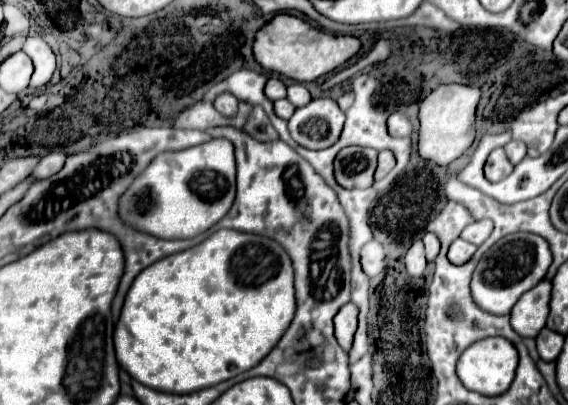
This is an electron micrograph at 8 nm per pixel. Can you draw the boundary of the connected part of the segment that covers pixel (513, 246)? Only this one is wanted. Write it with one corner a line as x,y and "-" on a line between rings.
536,233
506,235
504,239
494,243
490,249
492,251
486,251
482,255
482,259
474,271
472,285
470,285
472,297
488,313
504,315
504,313
510,313
510,309
522,297
522,293
526,293
536,283
540,283
540,279
544,279
544,275
552,263
552,251
550,251
548,241

